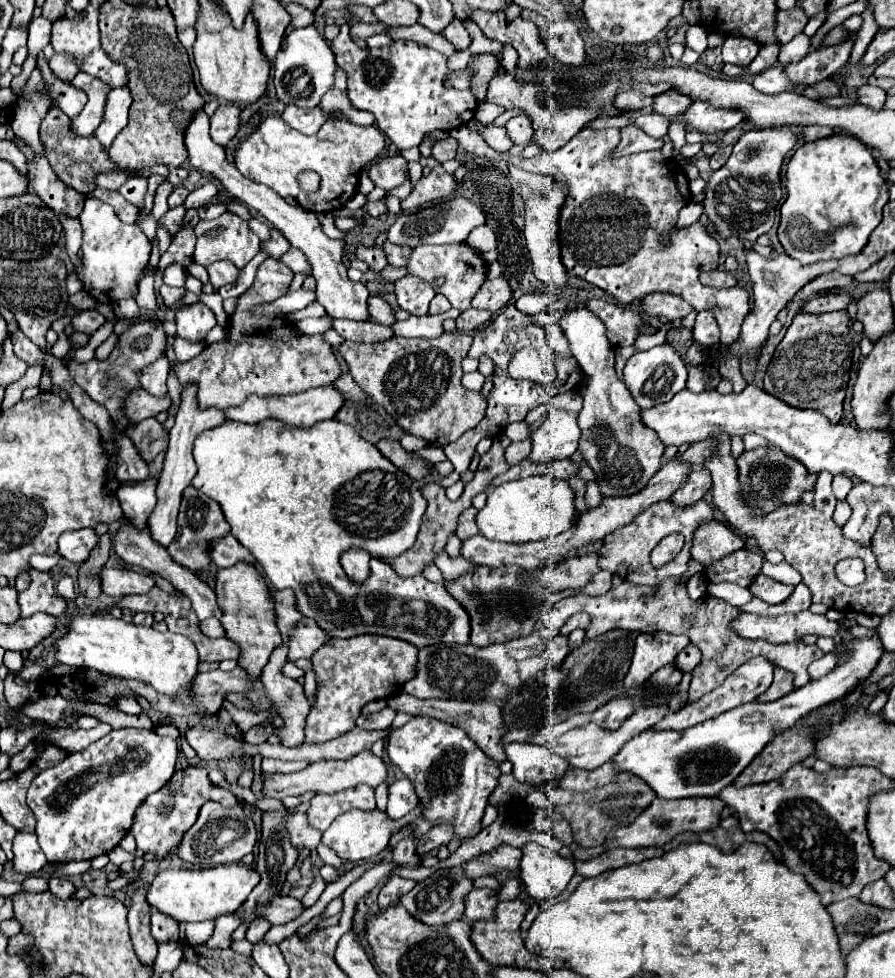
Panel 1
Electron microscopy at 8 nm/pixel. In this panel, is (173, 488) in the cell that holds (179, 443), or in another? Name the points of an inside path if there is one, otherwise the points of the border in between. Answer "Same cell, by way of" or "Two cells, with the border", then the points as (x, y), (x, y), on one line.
Same cell, by way of (179, 466)

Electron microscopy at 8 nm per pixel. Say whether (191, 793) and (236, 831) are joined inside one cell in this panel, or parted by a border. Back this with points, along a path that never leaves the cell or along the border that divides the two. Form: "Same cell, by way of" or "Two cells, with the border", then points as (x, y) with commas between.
Two cells, with the border (176, 853), (178, 846), (180, 846), (181, 841), (184, 839), (184, 834), (196, 823), (199, 809), (207, 799), (215, 800), (227, 809), (233, 809)

